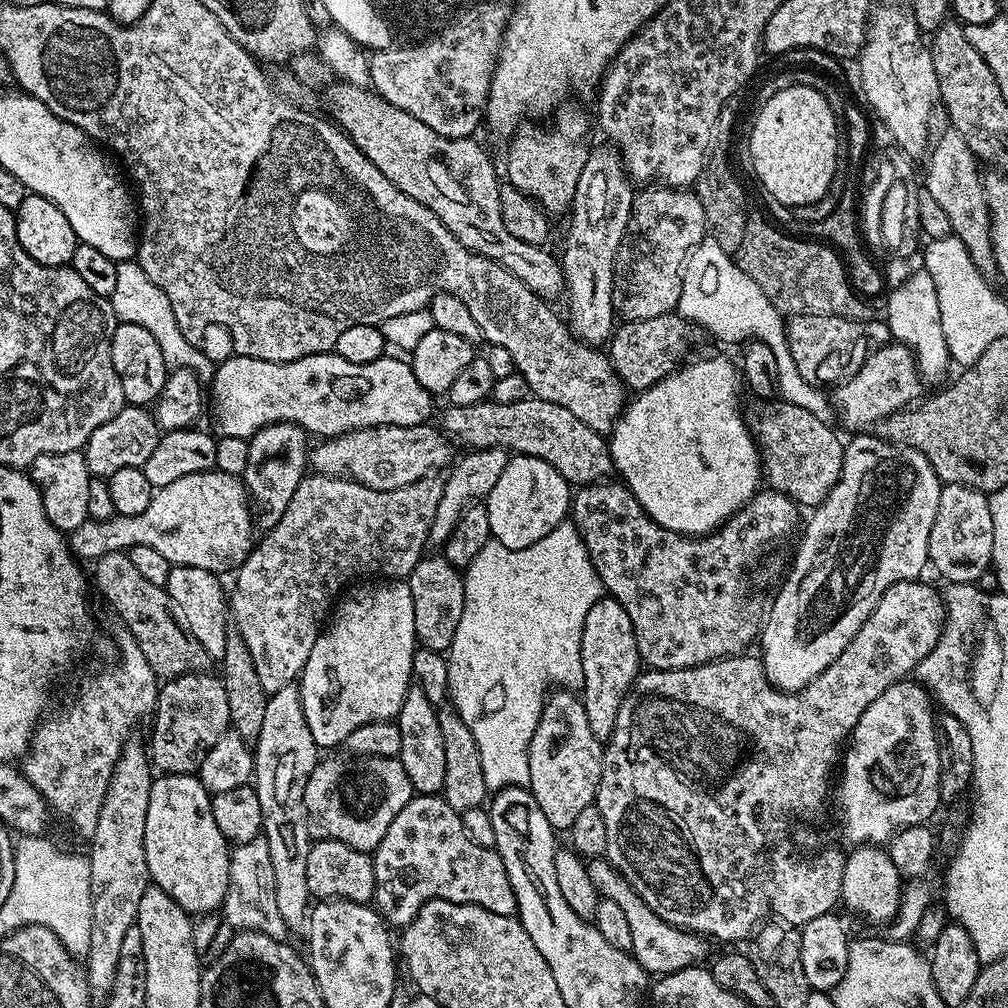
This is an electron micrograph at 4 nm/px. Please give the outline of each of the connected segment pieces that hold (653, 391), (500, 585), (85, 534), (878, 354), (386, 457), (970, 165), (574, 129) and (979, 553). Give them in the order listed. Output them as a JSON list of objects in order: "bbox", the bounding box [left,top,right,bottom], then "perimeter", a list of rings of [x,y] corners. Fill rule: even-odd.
[{"bbox":[608,356,762,536],"perimeter":[[[716,356],[713,360],[696,360],[693,364],[686,364],[665,374],[657,384],[639,393],[635,397],[636,401],[633,404],[631,401],[625,407],[615,424],[612,425],[610,439],[608,440],[608,453],[612,456],[612,467],[615,475],[632,491],[634,498],[642,506],[642,510],[654,522],[658,522],[658,526],[680,532],[683,536],[706,536],[715,532],[721,524],[728,523],[728,519],[750,497],[756,495],[762,484],[762,461],[760,458],[760,450],[756,446],[756,437],[753,436],[751,428],[748,427],[748,421],[742,408],[740,412],[740,384],[742,388],[741,369],[737,365],[735,368],[724,356]]]},{"bbox":[446,522,605,790],"perimeter":[[[563,522],[550,530],[544,538],[538,542],[526,546],[525,549],[507,549],[496,539],[488,541],[482,550],[478,550],[478,558],[470,562],[470,566],[463,573],[464,578],[464,605],[462,606],[462,622],[458,622],[458,630],[454,630],[454,642],[446,653],[448,662],[448,694],[456,712],[466,722],[466,730],[474,736],[474,742],[478,746],[478,754],[482,758],[482,774],[486,778],[486,786],[489,790],[509,788],[512,784],[519,788],[525,787],[528,782],[528,751],[530,742],[534,738],[534,730],[540,721],[540,715],[544,709],[546,691],[559,686],[564,690],[576,690],[583,685],[582,678],[582,626],[586,622],[586,614],[590,614],[590,606],[598,602],[605,595],[604,583],[600,575],[594,570],[590,562],[590,554],[580,537],[580,531],[575,524]]]},{"bbox":[67,470,254,574],"perimeter":[[[209,470],[174,478],[174,482],[155,489],[150,498],[150,506],[146,506],[142,514],[115,515],[108,520],[86,519],[82,522],[82,526],[72,531],[67,541],[69,550],[81,562],[94,562],[107,552],[119,552],[134,546],[150,546],[158,550],[158,554],[162,554],[162,558],[166,558],[174,566],[177,564],[198,566],[198,570],[224,574],[227,568],[232,570],[243,564],[244,557],[252,551],[254,547],[252,528],[254,529],[254,516],[250,511],[250,501],[248,492],[244,489],[243,479],[225,472]]]},{"bbox":[834,342,922,430],"perimeter":[[[889,342],[869,352],[866,362],[850,379],[834,388],[834,408],[838,420],[852,430],[868,430],[876,421],[886,418],[900,408],[907,408],[921,395],[922,377],[916,368],[916,357],[904,344]]]},{"bbox":[310,423,454,492],"perimeter":[[[431,423],[359,428],[353,432],[343,432],[341,436],[321,439],[317,444],[320,445],[311,449],[310,464],[319,475],[357,480],[367,488],[383,492],[418,482],[426,475],[439,473],[454,460],[453,445],[440,428]]]},{"bbox":[923,126,995,273],"perimeter":[[[944,126],[937,136],[935,133],[926,156],[927,160],[923,187],[941,204],[943,212],[950,217],[952,235],[960,239],[962,246],[966,246],[966,250],[970,250],[970,258],[974,258],[974,266],[978,266],[978,270],[982,273],[995,273],[992,212],[986,202],[984,176],[982,171],[980,172],[981,165],[970,150],[970,146],[966,146],[966,138],[962,138],[962,134],[958,134],[956,128]]]},{"bbox":[504,102,590,214],"perimeter":[[[565,102],[555,109],[551,117],[552,128],[517,131],[508,144],[508,161],[504,164],[505,170],[508,171],[507,183],[522,190],[522,194],[532,197],[548,214],[560,212],[563,208],[565,211],[571,205],[572,195],[578,186],[578,174],[582,174],[582,166],[586,166],[590,151],[589,113],[587,116],[582,105],[572,103]]]},{"bbox":[928,484,993,584],"perimeter":[[[946,484],[940,489],[938,514],[934,518],[934,526],[930,530],[930,546],[928,547],[928,563],[937,568],[951,584],[976,584],[979,575],[989,568],[992,562],[993,519],[990,518],[990,502],[985,493],[958,484]]]}]

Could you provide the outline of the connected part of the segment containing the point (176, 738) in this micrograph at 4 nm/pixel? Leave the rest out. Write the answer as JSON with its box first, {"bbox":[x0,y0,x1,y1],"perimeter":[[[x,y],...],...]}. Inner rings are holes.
{"bbox":[150,671,230,776],"perimeter":[[[207,671],[191,672],[175,676],[172,680],[165,680],[159,685],[156,693],[156,711],[151,717],[152,744],[150,742],[151,766],[157,773],[169,776],[170,774],[186,774],[187,776],[199,773],[202,758],[210,754],[210,746],[222,738],[222,734],[229,731],[230,702],[226,702],[226,690],[219,675],[208,676]]]}

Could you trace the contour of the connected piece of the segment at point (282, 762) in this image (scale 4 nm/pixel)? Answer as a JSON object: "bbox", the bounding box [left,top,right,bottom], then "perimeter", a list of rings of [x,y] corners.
{"bbox":[254,684,318,930],"perimeter":[[[296,684],[282,686],[282,690],[269,695],[262,730],[254,741],[254,787],[262,810],[262,835],[270,846],[270,863],[274,865],[274,898],[278,898],[278,914],[282,914],[288,930],[303,929],[310,915],[306,858],[310,858],[314,841],[306,826],[304,799],[306,782],[317,762],[318,749],[310,726],[306,726],[300,689]]]}

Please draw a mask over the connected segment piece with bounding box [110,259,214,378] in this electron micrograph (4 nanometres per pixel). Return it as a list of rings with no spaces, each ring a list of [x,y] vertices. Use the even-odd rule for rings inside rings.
[[[125,260],[117,263],[118,279],[111,294],[112,313],[116,315],[121,324],[133,324],[142,326],[142,330],[150,330],[154,342],[162,350],[162,358],[167,362],[169,369],[188,368],[200,378],[211,377],[214,371],[213,361],[208,361],[204,352],[196,349],[197,345],[187,340],[178,326],[178,318],[174,318],[174,310],[170,306],[170,298],[150,282],[146,270],[135,260]]]

